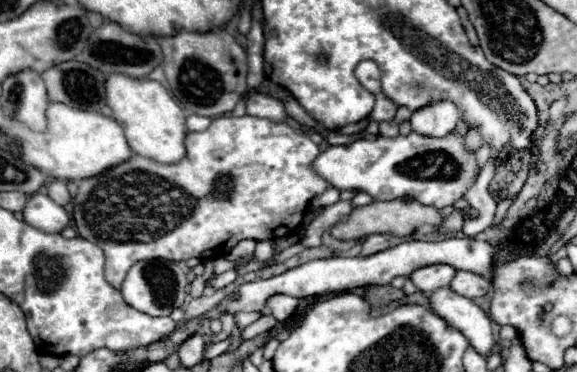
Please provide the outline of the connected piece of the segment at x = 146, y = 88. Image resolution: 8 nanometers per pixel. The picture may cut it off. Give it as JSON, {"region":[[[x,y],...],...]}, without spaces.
{"region":[[[126,74],[106,76],[106,104],[112,110],[112,118],[122,126],[130,148],[156,162],[172,164],[184,158],[186,138],[186,114],[168,94],[168,90],[150,78],[130,78]]]}

